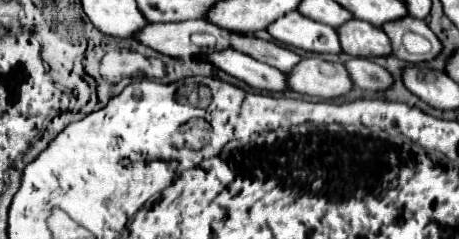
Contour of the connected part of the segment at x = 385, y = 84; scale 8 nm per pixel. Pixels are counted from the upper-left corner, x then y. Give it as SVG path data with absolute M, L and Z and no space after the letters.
M353 58L345 64L353 84L361 90L367 90L367 92L385 92L393 86L393 76L377 66L375 62L371 60L365 60L365 58Z

